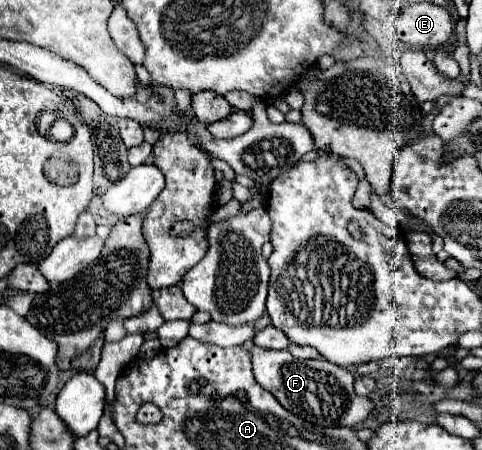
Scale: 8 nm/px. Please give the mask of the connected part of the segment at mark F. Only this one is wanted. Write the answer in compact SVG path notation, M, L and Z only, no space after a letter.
M256 343L250 347L250 355L256 381L266 391L270 391L288 411L310 421L312 425L354 427L362 423L374 409L372 401L354 393L354 377L344 367L338 367L330 361L294 363L294 357L288 349L262 349Z

